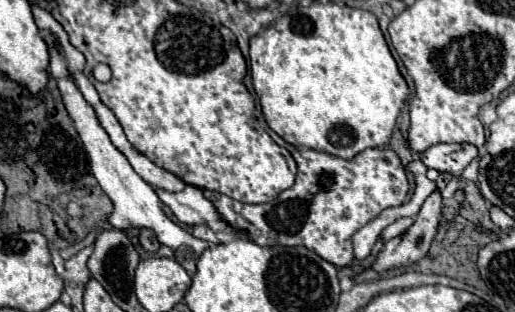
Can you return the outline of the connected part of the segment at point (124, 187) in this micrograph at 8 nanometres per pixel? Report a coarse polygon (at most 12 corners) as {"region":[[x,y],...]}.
{"region":[[49,33],[49,73],[113,201],[115,229],[157,233],[195,273],[209,247],[171,221],[155,189],[111,143]]}

